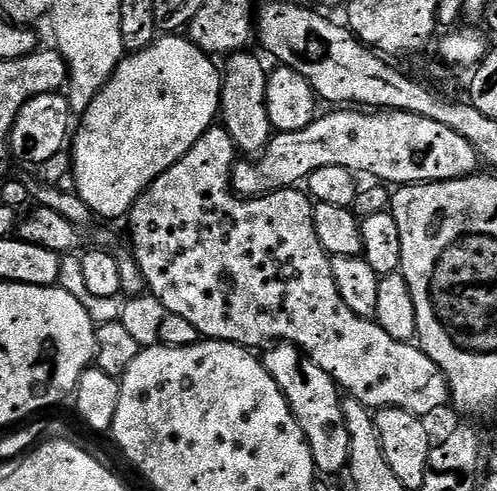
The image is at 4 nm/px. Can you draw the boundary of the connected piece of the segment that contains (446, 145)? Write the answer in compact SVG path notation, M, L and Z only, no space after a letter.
M331 110L328 116L322 116L301 130L275 132L262 149L263 157L256 168L242 162L234 165L230 187L240 197L254 198L268 190L298 185L313 170L325 166L341 166L356 174L368 172L375 176L371 178L391 186L457 180L480 171L481 155L470 141L424 116L390 110Z

